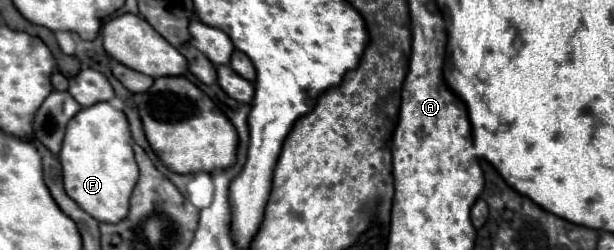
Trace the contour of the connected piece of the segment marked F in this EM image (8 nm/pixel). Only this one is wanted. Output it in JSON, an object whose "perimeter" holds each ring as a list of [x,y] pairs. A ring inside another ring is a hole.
{"perimeter":[[[95,103],[81,109],[71,123],[59,153],[63,185],[67,195],[99,223],[119,223],[129,213],[129,197],[137,183],[139,169],[133,157],[129,123],[123,111],[109,103]]]}

